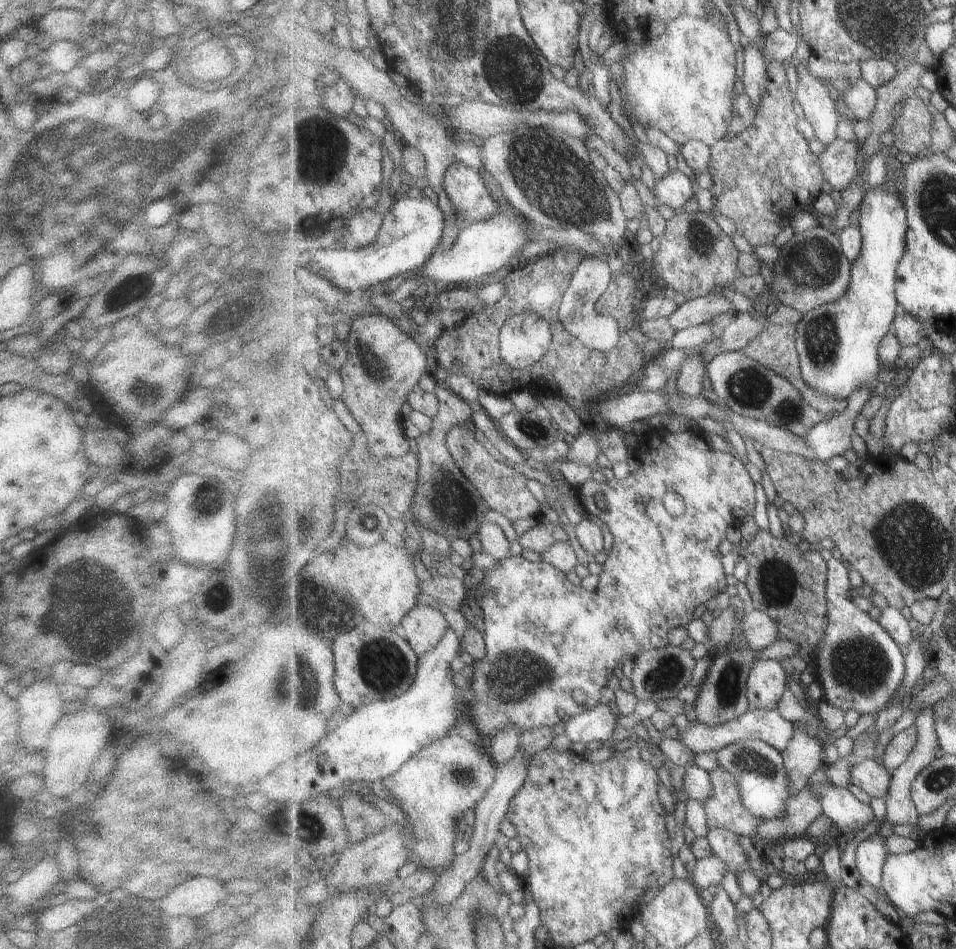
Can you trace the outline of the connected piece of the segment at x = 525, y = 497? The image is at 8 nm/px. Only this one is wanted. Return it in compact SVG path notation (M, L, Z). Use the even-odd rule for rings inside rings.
M470 423L457 425L446 436L446 443L457 463L457 466L468 476L469 480L480 490L480 493L488 504L488 508L504 515L508 520L526 519L529 516L540 519L540 498L528 487L528 478L511 468L497 458L493 458L485 446L475 438L475 431Z

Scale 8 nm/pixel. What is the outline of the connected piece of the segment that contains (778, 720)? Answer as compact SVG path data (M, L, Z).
M749 709L745 714L732 721L720 724L716 727L710 727L708 724L703 724L698 721L698 718L690 723L691 727L680 732L681 740L693 749L693 752L714 752L725 748L739 739L759 739L767 744L773 745L773 748L784 750L790 745L794 737L795 726L794 722L786 720L779 714L777 709L773 710L753 710Z

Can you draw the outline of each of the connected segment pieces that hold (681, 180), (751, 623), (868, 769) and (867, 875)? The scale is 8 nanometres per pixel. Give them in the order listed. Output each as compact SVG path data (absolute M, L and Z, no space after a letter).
M676 169L670 170L667 176L657 179L653 192L659 205L667 205L678 212L693 198L694 188L694 178L687 177Z
M757 609L744 615L741 628L747 640L747 646L756 651L765 650L780 638L777 622Z
M867 759L852 770L852 784L861 788L872 799L886 798L891 788L893 771L875 759Z
M878 829L875 834L861 842L856 849L857 869L859 870L863 880L874 888L877 888L878 884L882 881L885 863L887 862L888 856L892 853L887 846L887 838L881 836L877 831Z

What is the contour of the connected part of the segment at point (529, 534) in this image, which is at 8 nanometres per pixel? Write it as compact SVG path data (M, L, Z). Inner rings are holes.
M539 520L535 527L523 533L517 540L522 548L543 554L555 543L569 540L569 534L562 526L553 523L543 523Z

